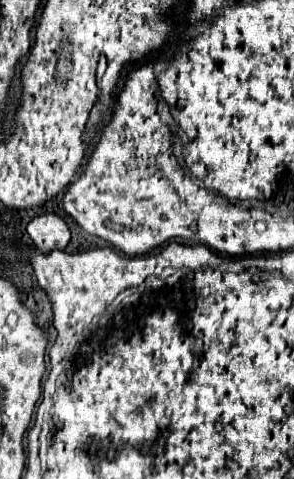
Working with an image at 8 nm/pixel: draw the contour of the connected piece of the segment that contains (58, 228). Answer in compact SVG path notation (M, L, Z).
M41 214L41 216L35 216L27 224L27 234L31 236L33 244L41 252L51 252L55 248L63 250L69 244L69 238L71 238L69 226L57 214Z

